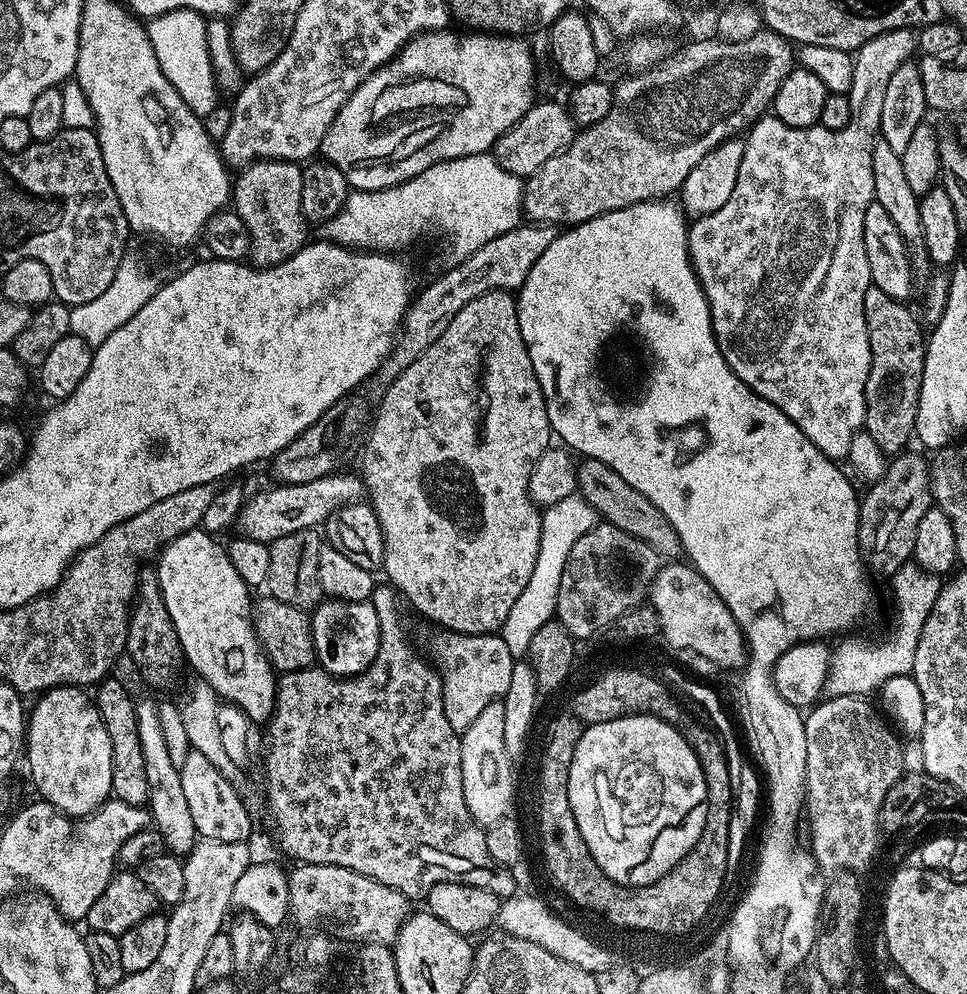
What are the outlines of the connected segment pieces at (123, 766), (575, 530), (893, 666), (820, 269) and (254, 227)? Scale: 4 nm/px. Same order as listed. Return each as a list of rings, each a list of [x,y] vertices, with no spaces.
[[[112,679],[101,680],[94,692],[96,709],[102,722],[106,724],[106,734],[110,734],[112,796],[130,806],[143,808],[148,802],[148,787],[146,786],[146,762],[142,759],[142,742],[138,738],[136,703],[134,696],[124,689],[123,682]]]
[[[579,494],[562,498],[562,502],[554,502],[543,509],[540,518],[538,558],[534,562],[534,570],[530,573],[526,588],[522,590],[522,594],[518,594],[518,602],[514,602],[510,614],[506,614],[506,622],[498,633],[506,642],[513,658],[527,657],[528,647],[533,641],[534,634],[555,617],[556,595],[558,586],[562,582],[562,570],[566,566],[566,558],[570,558],[570,550],[574,550],[574,542],[578,542],[578,538],[582,538],[582,534],[596,527],[597,523],[595,510]]]
[[[911,560],[903,564],[890,578],[894,598],[894,624],[890,638],[876,642],[864,636],[852,636],[856,634],[841,637],[837,648],[831,651],[831,665],[828,667],[827,678],[824,683],[824,696],[828,698],[834,696],[863,696],[868,698],[871,697],[871,692],[872,695],[877,693],[890,677],[911,675],[914,666],[914,653],[917,650],[922,627],[925,625],[926,618],[929,617],[930,610],[933,609],[934,602],[937,601],[941,583],[941,579],[935,573],[922,570],[915,561]]]
[[[899,28],[898,30],[890,30],[889,32],[878,34],[878,38],[870,38],[870,42],[866,42],[862,47],[856,49],[853,59],[853,84],[852,88],[847,92],[847,98],[850,102],[850,114],[852,116],[845,128],[839,128],[838,130],[830,130],[829,128],[819,126],[814,128],[795,128],[794,126],[786,126],[786,122],[782,122],[774,114],[761,116],[755,124],[747,129],[746,139],[744,140],[744,153],[742,154],[742,166],[738,166],[738,182],[734,182],[734,191],[730,193],[730,198],[722,205],[722,210],[714,210],[714,214],[706,214],[693,219],[688,230],[688,257],[692,260],[692,269],[696,271],[698,282],[708,299],[714,338],[722,350],[722,358],[726,358],[730,370],[734,370],[734,374],[738,374],[738,378],[742,378],[742,382],[746,382],[746,386],[750,386],[750,390],[754,390],[759,396],[766,398],[766,402],[778,406],[782,410],[782,414],[786,414],[786,418],[790,418],[790,422],[794,422],[794,426],[798,426],[798,430],[802,430],[802,434],[806,434],[806,438],[810,438],[810,442],[814,442],[814,446],[818,446],[818,450],[822,450],[822,454],[826,454],[831,460],[837,462],[843,461],[847,457],[850,450],[850,442],[854,442],[854,434],[858,434],[864,427],[864,415],[866,414],[866,394],[864,391],[866,390],[866,378],[870,374],[870,362],[872,361],[865,312],[866,297],[872,288],[872,275],[870,274],[870,262],[866,262],[866,242],[862,238],[862,222],[866,219],[866,206],[874,203],[874,166],[870,166],[872,147],[876,145],[880,135],[882,101],[884,101],[886,95],[886,85],[890,82],[894,70],[898,70],[904,64],[909,63],[917,55],[916,37],[917,33],[913,29]]]
[[[255,160],[253,164],[239,169],[232,186],[230,204],[249,232],[248,256],[255,267],[273,268],[276,264],[286,262],[286,258],[298,254],[298,250],[304,247],[306,221],[302,214],[303,177],[304,168],[294,160]]]

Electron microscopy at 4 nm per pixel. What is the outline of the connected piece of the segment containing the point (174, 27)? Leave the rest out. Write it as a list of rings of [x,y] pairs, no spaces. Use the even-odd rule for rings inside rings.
[[[183,8],[151,17],[146,27],[162,72],[178,89],[180,97],[194,110],[196,116],[203,119],[211,110],[217,108],[220,102],[219,85],[216,83],[208,50],[207,19],[200,12]]]

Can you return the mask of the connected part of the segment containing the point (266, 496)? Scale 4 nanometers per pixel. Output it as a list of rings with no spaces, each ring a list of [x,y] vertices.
[[[337,470],[330,476],[323,476],[314,482],[301,484],[276,484],[257,496],[249,495],[236,515],[234,528],[246,538],[271,545],[273,540],[286,534],[298,534],[298,530],[319,529],[324,521],[347,504],[358,504],[365,499],[366,489],[363,475]]]

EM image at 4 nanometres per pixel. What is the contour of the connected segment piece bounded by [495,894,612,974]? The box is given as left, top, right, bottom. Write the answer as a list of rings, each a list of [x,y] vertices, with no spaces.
[[[529,894],[507,897],[500,905],[495,923],[498,928],[500,926],[499,931],[503,935],[526,938],[526,942],[534,942],[537,946],[542,946],[542,950],[550,950],[550,954],[587,972],[593,974],[601,972],[612,963],[612,957],[608,954],[609,949],[605,945],[593,940],[587,931],[581,930],[575,923],[568,923],[549,909],[543,901],[532,898]]]

